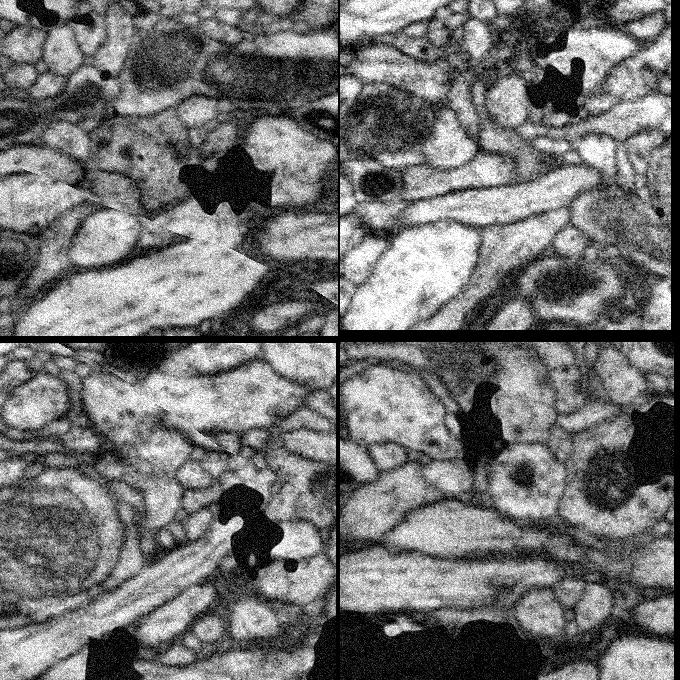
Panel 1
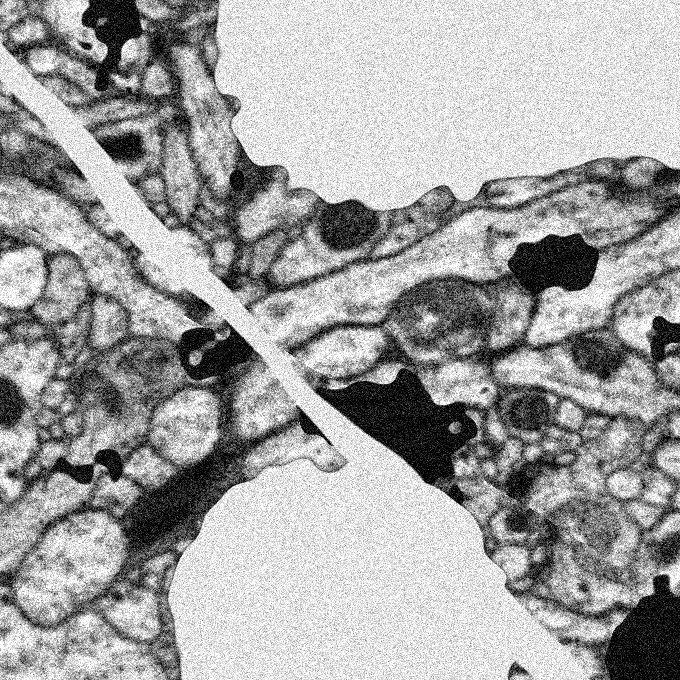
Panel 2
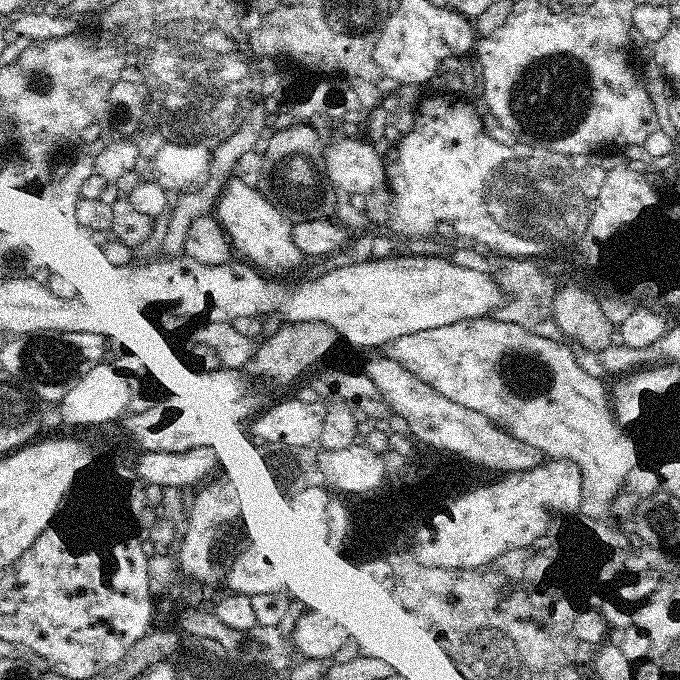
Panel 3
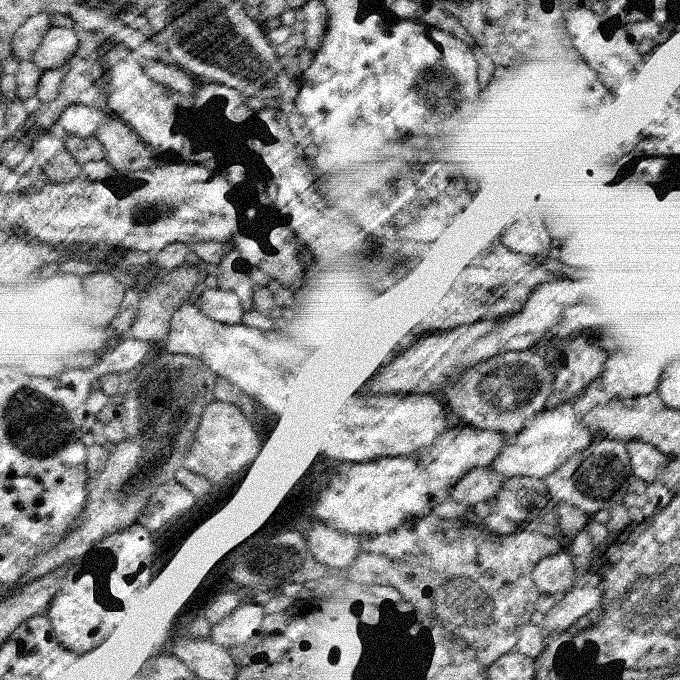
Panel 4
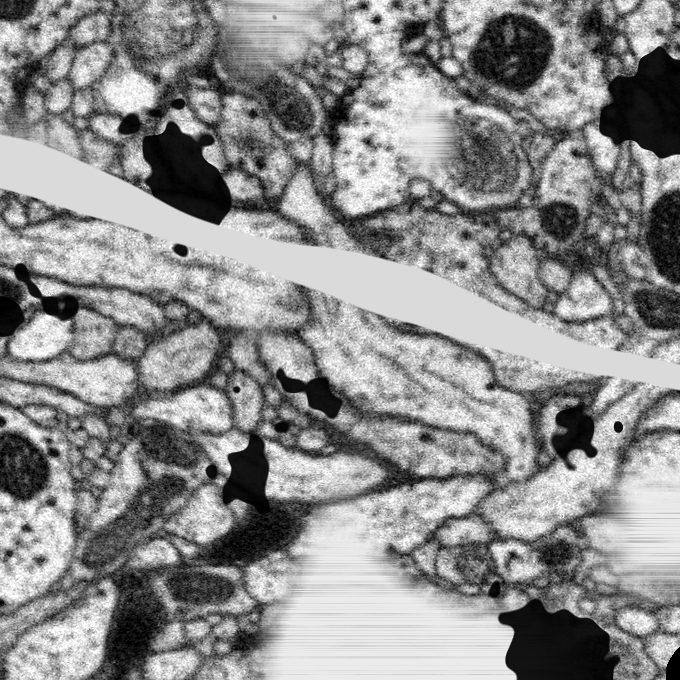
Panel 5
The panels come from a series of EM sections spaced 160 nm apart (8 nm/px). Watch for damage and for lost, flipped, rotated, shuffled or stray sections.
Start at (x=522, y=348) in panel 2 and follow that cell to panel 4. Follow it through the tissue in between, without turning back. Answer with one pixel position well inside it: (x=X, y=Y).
(x=644, y=419)

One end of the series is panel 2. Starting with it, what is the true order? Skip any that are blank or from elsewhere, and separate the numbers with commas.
2, 4, 5, 3, 1

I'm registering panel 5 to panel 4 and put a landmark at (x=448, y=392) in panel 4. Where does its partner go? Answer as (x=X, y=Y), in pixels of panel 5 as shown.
(x=414, y=452)

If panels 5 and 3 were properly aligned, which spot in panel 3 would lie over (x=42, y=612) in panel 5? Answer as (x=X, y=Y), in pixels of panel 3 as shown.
(x=124, y=676)

